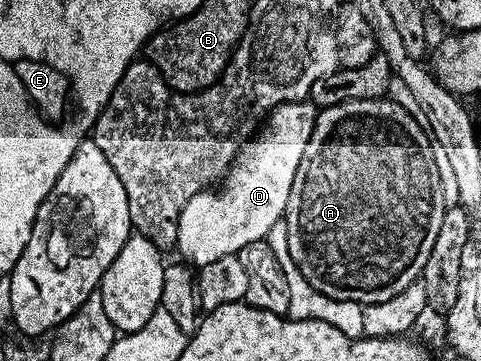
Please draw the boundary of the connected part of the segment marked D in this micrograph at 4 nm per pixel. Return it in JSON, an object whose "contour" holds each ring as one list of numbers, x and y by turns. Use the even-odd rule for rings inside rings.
{"contour":[[309,101,282,103,279,107,275,107,265,120,266,128,255,139,247,138,239,146,238,156,231,163,221,184,222,191,210,189,201,191,199,195,188,201,188,205,184,205,178,218,176,251,183,255,179,256,187,264,201,269,212,261,220,261,220,257,237,255,240,249,244,249,244,245,252,245,252,241,265,239,272,225,276,225,276,221,286,214,288,193,292,193,292,181,296,177,300,157,304,157,304,145,308,145,308,137,312,137,315,118,316,108]]}

